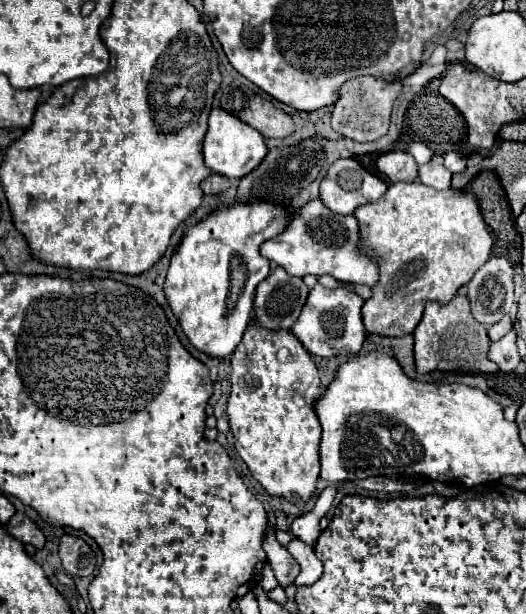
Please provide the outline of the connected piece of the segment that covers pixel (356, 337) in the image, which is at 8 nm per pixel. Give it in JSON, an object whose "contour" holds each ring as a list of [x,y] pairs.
{"contour":[[[320,283],[310,289],[308,301],[296,321],[292,325],[292,333],[298,333],[298,341],[308,349],[310,355],[318,355],[322,359],[332,359],[340,355],[358,355],[362,343],[366,339],[366,329],[362,325],[360,307],[364,299],[348,289],[326,289]]]}

